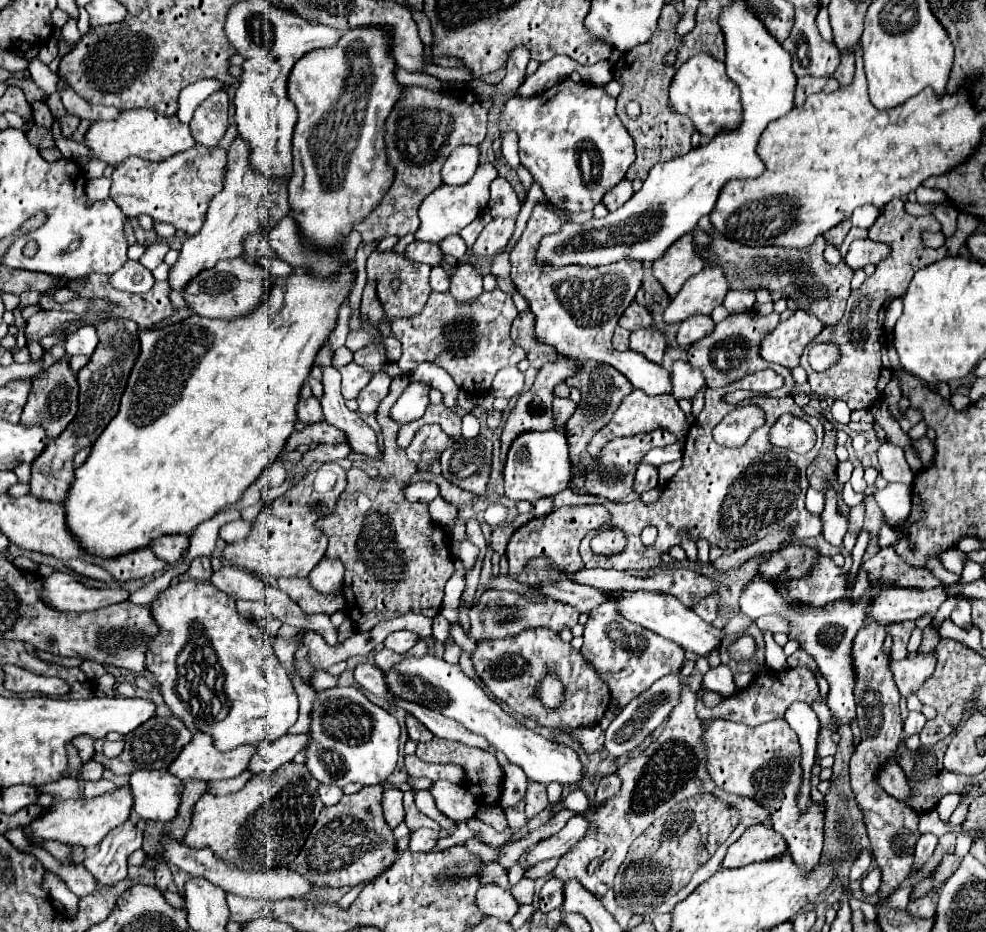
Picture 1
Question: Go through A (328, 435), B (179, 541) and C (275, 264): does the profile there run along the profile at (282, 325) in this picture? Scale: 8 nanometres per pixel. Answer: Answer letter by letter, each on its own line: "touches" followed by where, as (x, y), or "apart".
A: touches (288, 439)
B: touches (167, 534)
C: touches (283, 276)

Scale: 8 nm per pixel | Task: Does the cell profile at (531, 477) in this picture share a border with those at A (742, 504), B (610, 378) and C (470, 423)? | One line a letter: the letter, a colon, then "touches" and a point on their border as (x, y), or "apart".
A: touches (561, 490)
B: touches (568, 450)
C: apart

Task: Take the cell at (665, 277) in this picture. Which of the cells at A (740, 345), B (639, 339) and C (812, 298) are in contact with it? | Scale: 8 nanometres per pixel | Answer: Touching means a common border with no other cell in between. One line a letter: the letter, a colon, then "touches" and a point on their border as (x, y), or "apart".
A: apart
B: apart
C: touches (701, 256)

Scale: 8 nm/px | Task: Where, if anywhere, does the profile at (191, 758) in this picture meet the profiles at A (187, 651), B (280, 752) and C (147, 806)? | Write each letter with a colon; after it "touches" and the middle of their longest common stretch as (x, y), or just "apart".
A: touches (216, 745)
B: touches (252, 756)
C: touches (174, 775)

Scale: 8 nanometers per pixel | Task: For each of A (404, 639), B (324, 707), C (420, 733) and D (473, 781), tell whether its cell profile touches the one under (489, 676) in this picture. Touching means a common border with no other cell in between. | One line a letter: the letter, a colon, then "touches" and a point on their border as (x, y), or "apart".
A: apart
B: apart
C: apart
D: apart

